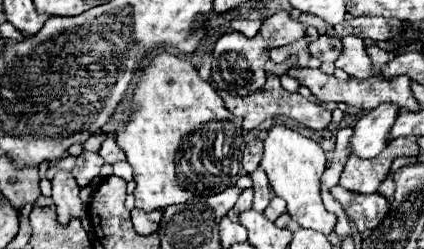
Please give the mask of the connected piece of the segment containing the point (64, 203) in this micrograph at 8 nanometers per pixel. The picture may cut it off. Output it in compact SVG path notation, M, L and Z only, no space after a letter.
M57 171L53 177L53 201L57 205L57 219L61 221L61 225L67 225L69 219L73 217L87 217L87 205L83 205L79 191L81 187L77 187L77 181L73 179L71 171Z

